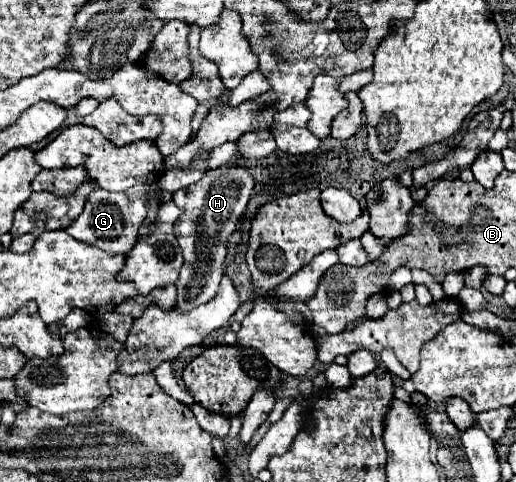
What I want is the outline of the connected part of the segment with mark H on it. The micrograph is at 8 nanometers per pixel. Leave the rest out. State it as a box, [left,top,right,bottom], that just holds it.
[174,165,254,313]

